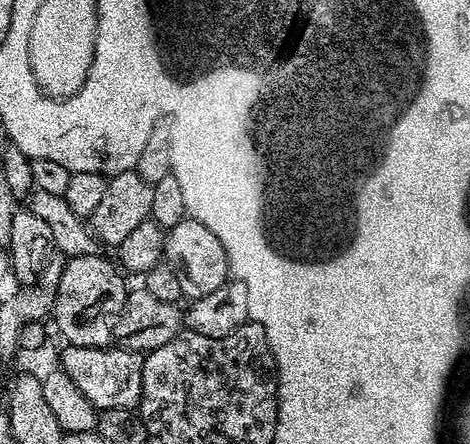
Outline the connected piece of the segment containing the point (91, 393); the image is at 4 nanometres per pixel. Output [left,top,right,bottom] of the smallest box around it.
[60,345,145,412]

